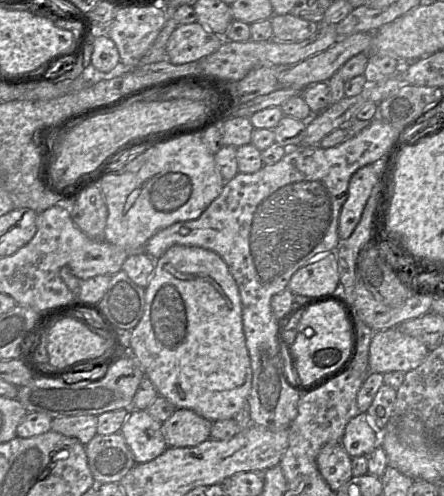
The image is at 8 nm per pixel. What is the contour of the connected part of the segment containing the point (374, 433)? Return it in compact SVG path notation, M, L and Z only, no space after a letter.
M359 412L345 427L341 445L350 457L367 456L380 444L380 433L366 412Z

